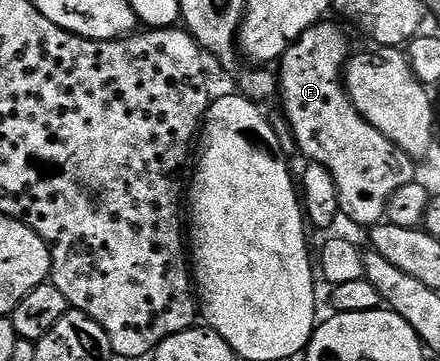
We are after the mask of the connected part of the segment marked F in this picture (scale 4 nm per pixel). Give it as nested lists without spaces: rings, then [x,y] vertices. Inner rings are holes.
[[[318,23],[312,25],[293,44],[288,51],[281,56],[279,62],[279,102],[280,112],[289,120],[289,126],[293,132],[293,138],[297,144],[297,153],[305,156],[306,162],[327,167],[331,171],[331,179],[335,179],[335,187],[339,191],[339,203],[341,212],[346,213],[355,222],[372,227],[385,221],[387,203],[399,187],[415,180],[413,173],[414,158],[393,145],[359,111],[353,106],[353,101],[345,91],[343,70],[351,56],[349,41],[345,33],[337,25],[325,25]]]

